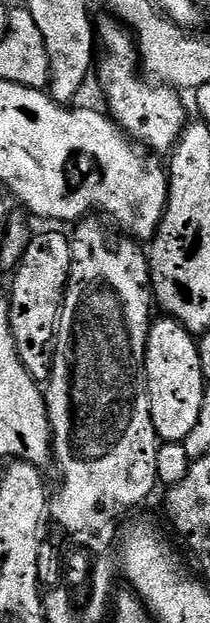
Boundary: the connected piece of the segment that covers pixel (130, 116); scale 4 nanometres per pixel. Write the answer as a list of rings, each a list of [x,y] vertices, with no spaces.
[[[117,19],[114,20],[106,20],[102,25],[99,23],[96,28],[96,40],[100,45],[96,80],[98,76],[102,83],[108,115],[119,128],[141,141],[147,149],[158,154],[169,153],[178,143],[182,130],[188,123],[186,108],[178,97],[181,95],[169,86],[147,79],[140,67],[140,53],[135,37]]]

